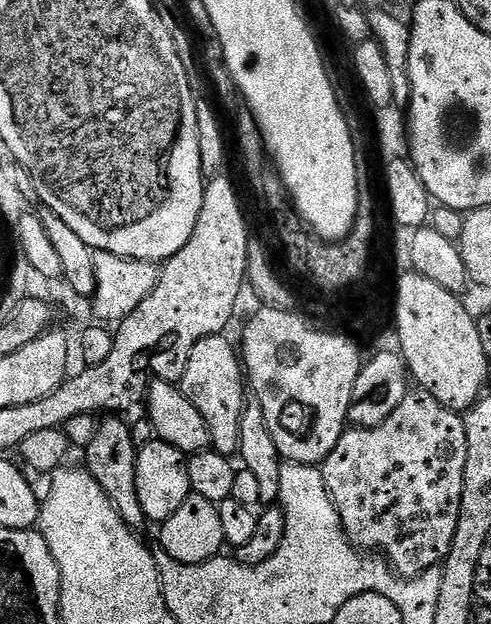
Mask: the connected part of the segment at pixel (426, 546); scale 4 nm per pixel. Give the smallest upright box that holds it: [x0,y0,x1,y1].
[322,390,466,578]

